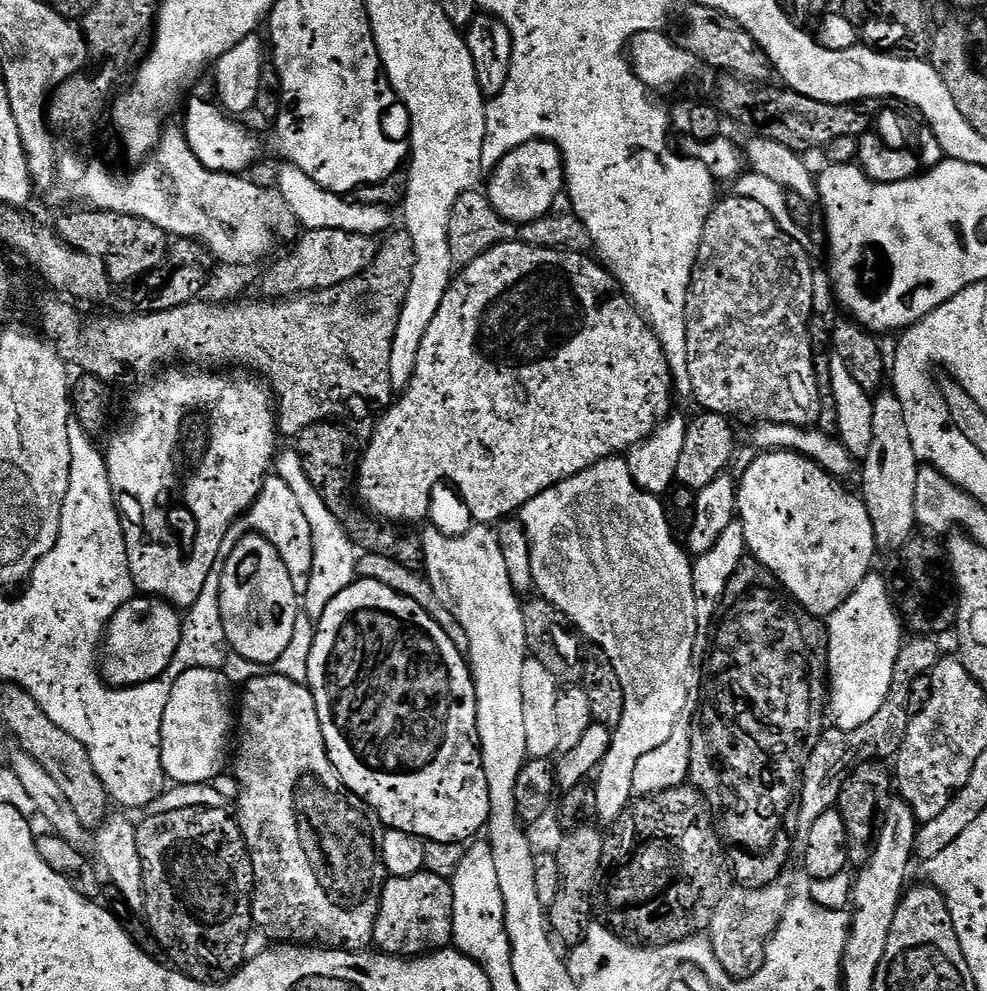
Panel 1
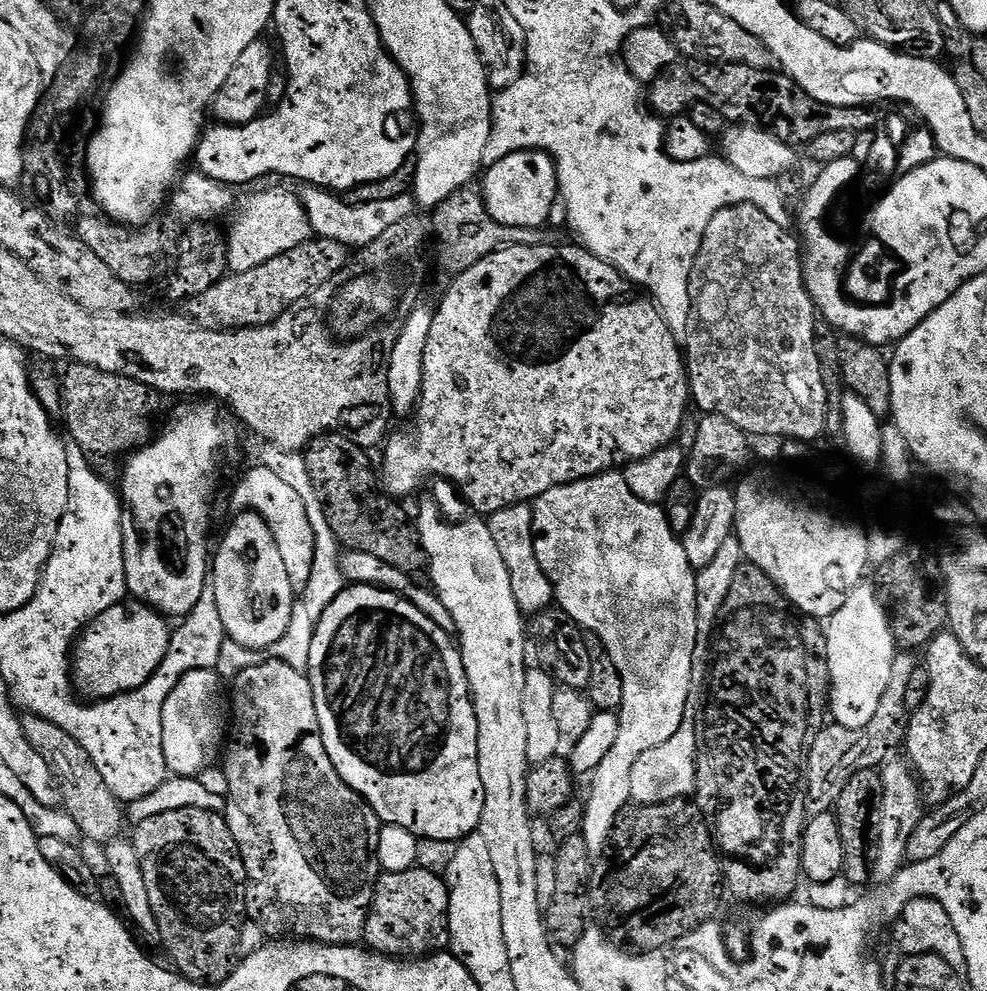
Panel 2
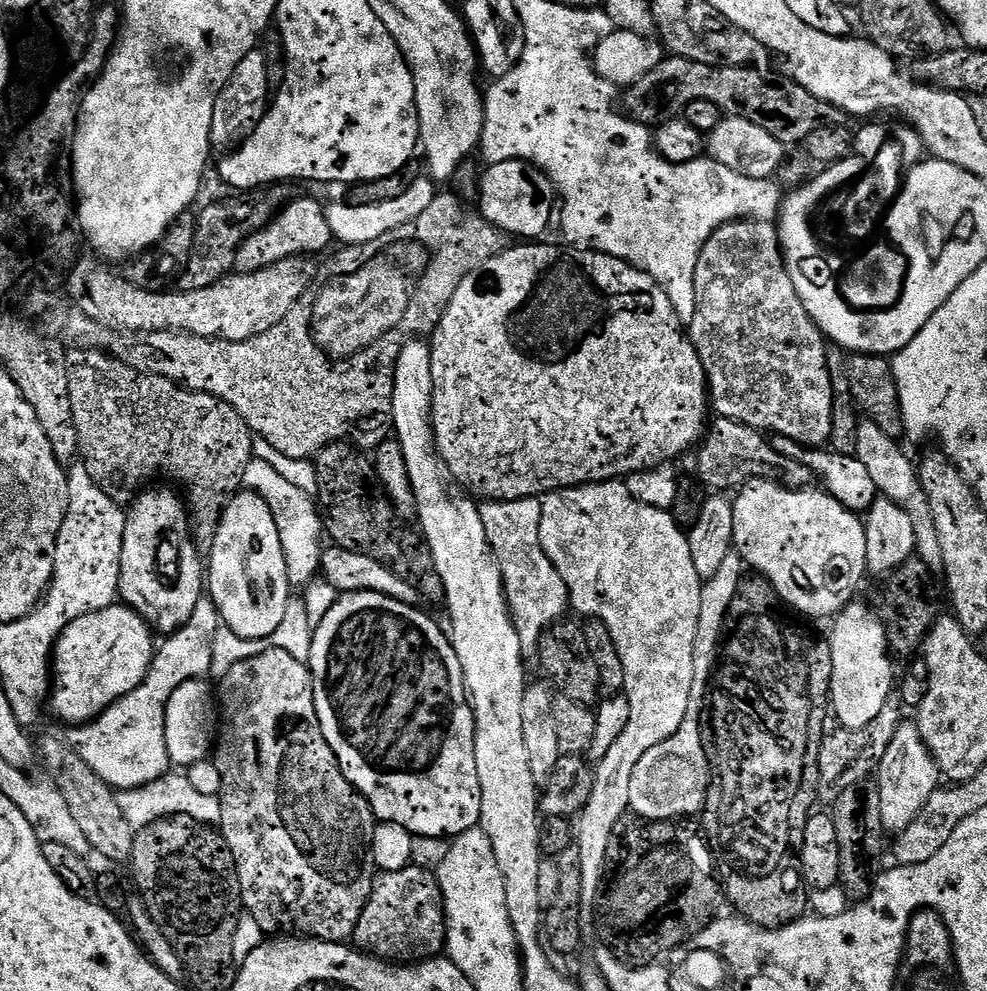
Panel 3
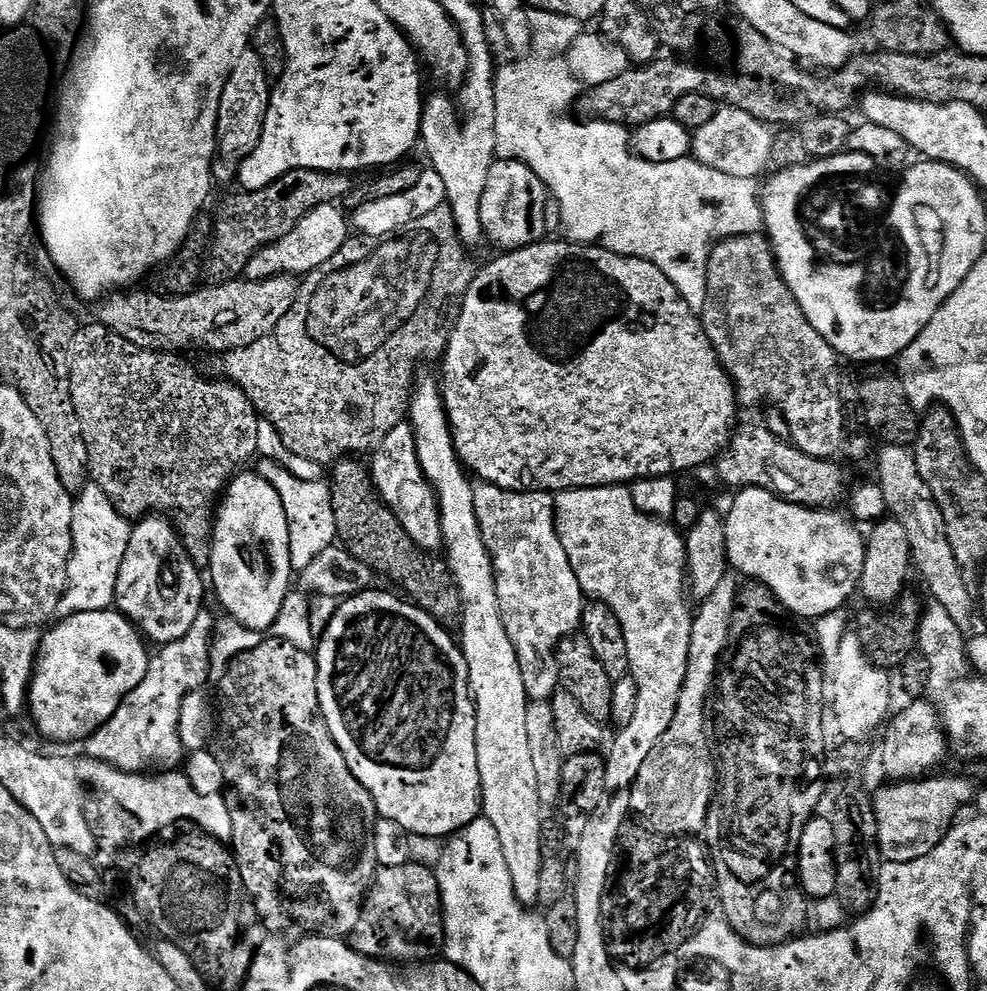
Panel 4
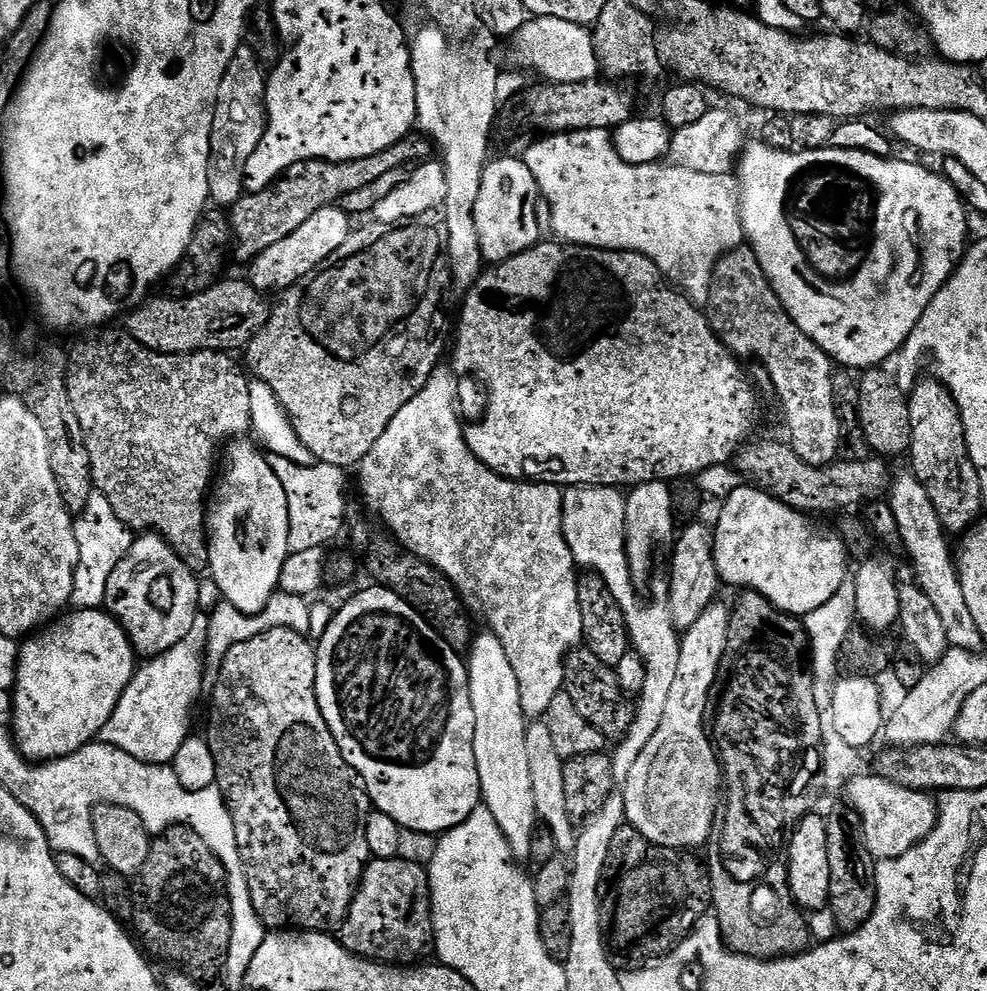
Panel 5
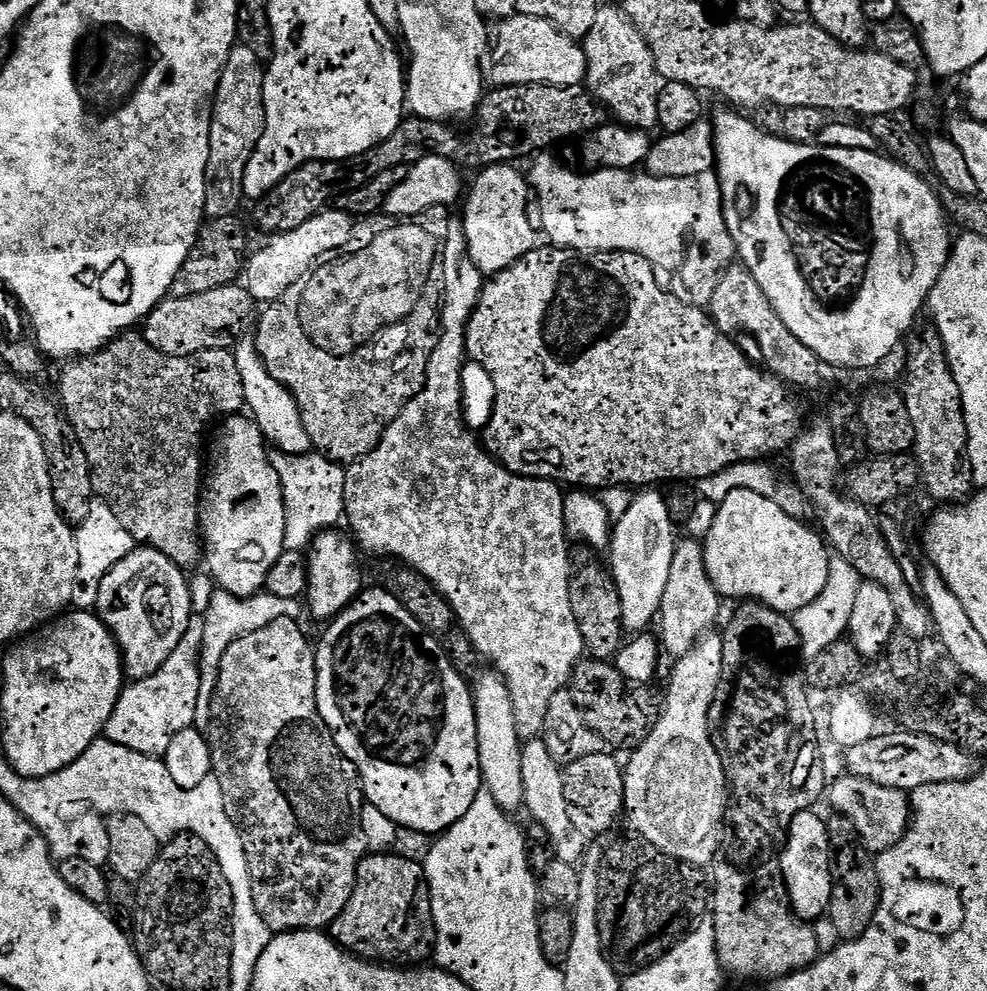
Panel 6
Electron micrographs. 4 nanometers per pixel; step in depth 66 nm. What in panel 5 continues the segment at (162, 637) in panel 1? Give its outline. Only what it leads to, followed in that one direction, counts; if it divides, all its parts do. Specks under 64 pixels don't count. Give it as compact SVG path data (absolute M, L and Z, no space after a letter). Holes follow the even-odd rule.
M95 608L72 610L67 614L61 615L55 622L49 623L43 630L29 635L18 648L16 687L12 694L12 711L10 713L10 728L14 733L16 747L19 749L21 755L27 761L31 762L60 760L63 756L74 754L79 748L85 748L88 744L93 743L99 737L102 726L106 726L106 722L112 717L114 710L121 704L123 694L133 683L137 671L137 653L134 651L132 643L128 640L128 635L125 634L123 626L113 616L109 616L107 611Z

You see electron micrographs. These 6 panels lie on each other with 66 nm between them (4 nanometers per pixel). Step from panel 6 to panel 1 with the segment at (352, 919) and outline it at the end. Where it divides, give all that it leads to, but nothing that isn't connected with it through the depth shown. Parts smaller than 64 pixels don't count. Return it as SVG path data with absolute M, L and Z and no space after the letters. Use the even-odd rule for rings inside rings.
M427 871L394 876L384 881L372 942L381 953L415 958L447 949L452 944L453 922L454 894L447 879Z

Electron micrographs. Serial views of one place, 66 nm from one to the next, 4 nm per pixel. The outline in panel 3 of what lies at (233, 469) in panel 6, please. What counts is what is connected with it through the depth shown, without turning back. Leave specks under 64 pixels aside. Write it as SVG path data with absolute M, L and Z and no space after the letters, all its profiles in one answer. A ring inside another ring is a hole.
M241 490L226 506L218 528L218 538L214 538L214 546L206 560L206 592L216 604L221 621L241 639L256 640L277 635L281 631L281 624L288 612L289 572L282 538L279 536L277 513L259 493Z

